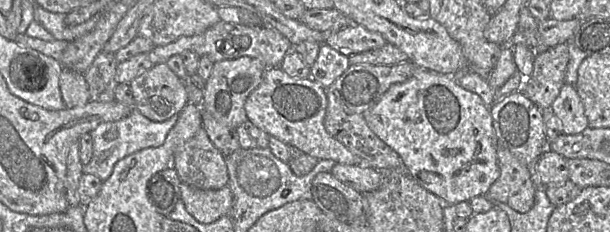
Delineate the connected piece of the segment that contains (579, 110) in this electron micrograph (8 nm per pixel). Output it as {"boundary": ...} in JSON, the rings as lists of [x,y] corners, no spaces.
{"boundary":[[[564,83],[551,105],[551,111],[558,118],[563,134],[579,134],[589,126],[583,102],[574,85]]]}

